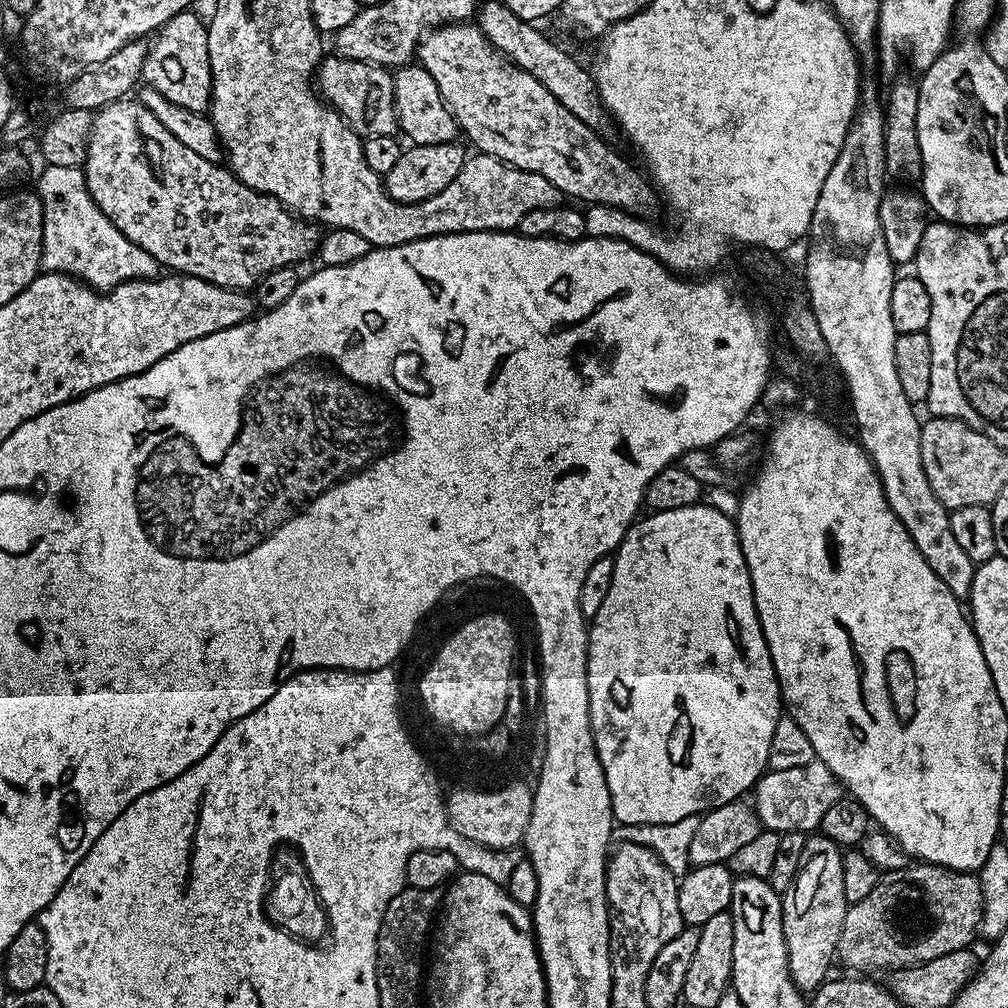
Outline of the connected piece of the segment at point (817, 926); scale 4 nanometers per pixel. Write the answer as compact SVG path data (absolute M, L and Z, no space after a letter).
M812 834L804 841L804 855L796 883L790 889L792 901L782 910L782 926L786 938L788 969L796 987L805 994L815 993L826 980L837 959L836 947L842 934L842 922L846 922L848 899L842 886L844 852L841 845L830 838Z

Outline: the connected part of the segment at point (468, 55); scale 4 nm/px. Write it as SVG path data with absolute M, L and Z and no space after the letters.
M476 22L442 24L431 29L418 45L418 63L434 78L444 104L451 110L461 133L468 135L467 143L473 144L477 153L498 158L503 164L521 168L534 174L542 174L565 197L585 200L585 205L605 204L620 208L634 216L647 217L648 211L658 204L658 192L651 179L640 172L624 156L619 156L608 145L609 141L600 136L582 118L574 118L566 106L534 74L522 70L497 51Z

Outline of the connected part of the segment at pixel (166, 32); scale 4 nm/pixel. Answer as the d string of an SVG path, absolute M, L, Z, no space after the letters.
M192 10L179 12L159 28L154 36L156 41L148 44L148 56L144 60L140 74L143 83L162 94L166 102L182 106L182 110L204 114L209 111L212 103L208 29L205 21L200 21L194 13Z

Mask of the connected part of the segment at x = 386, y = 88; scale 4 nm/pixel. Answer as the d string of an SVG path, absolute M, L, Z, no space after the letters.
M335 54L325 55L314 77L318 92L332 109L349 124L361 138L369 136L396 136L396 99L394 98L394 76L379 64L367 64L348 60Z

